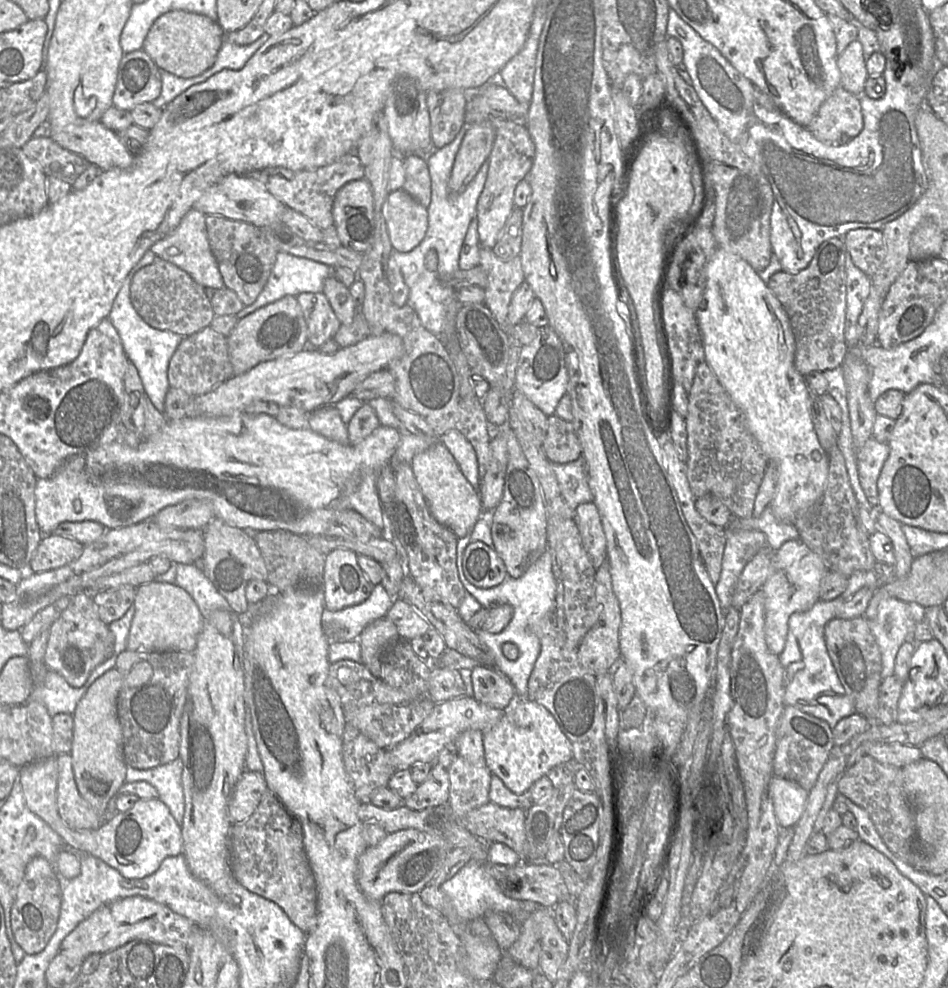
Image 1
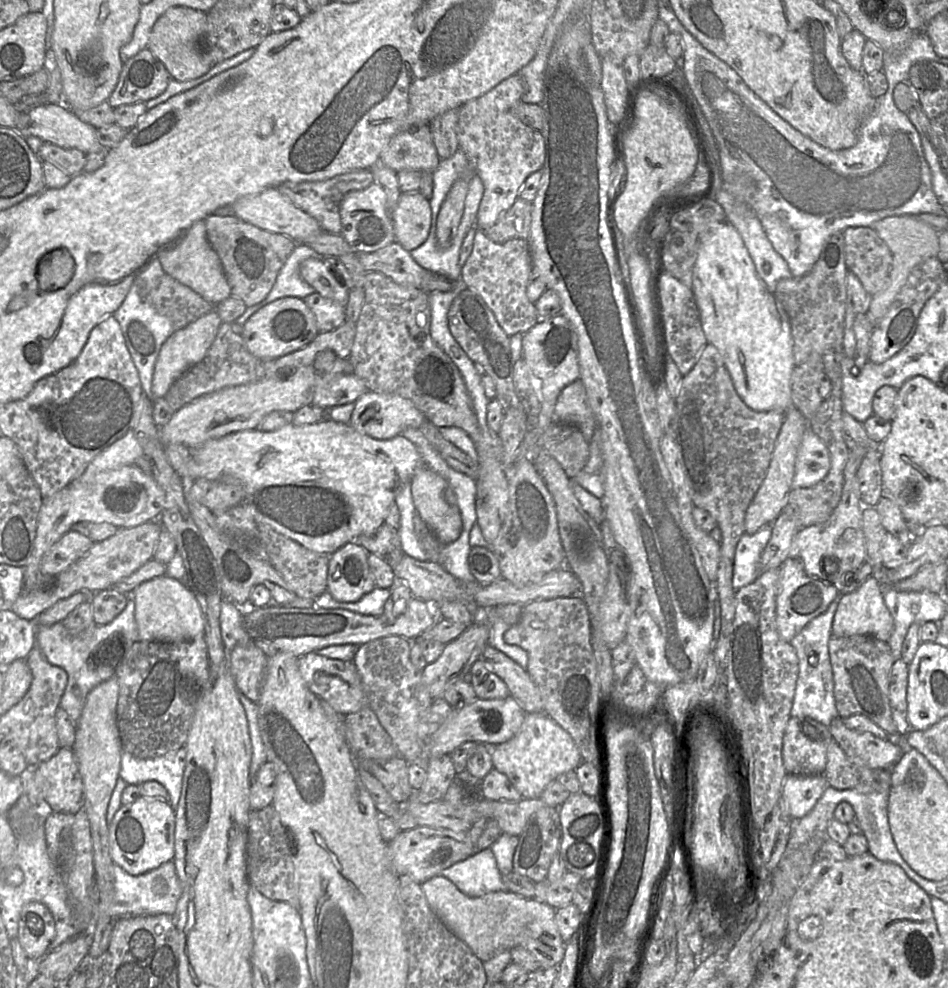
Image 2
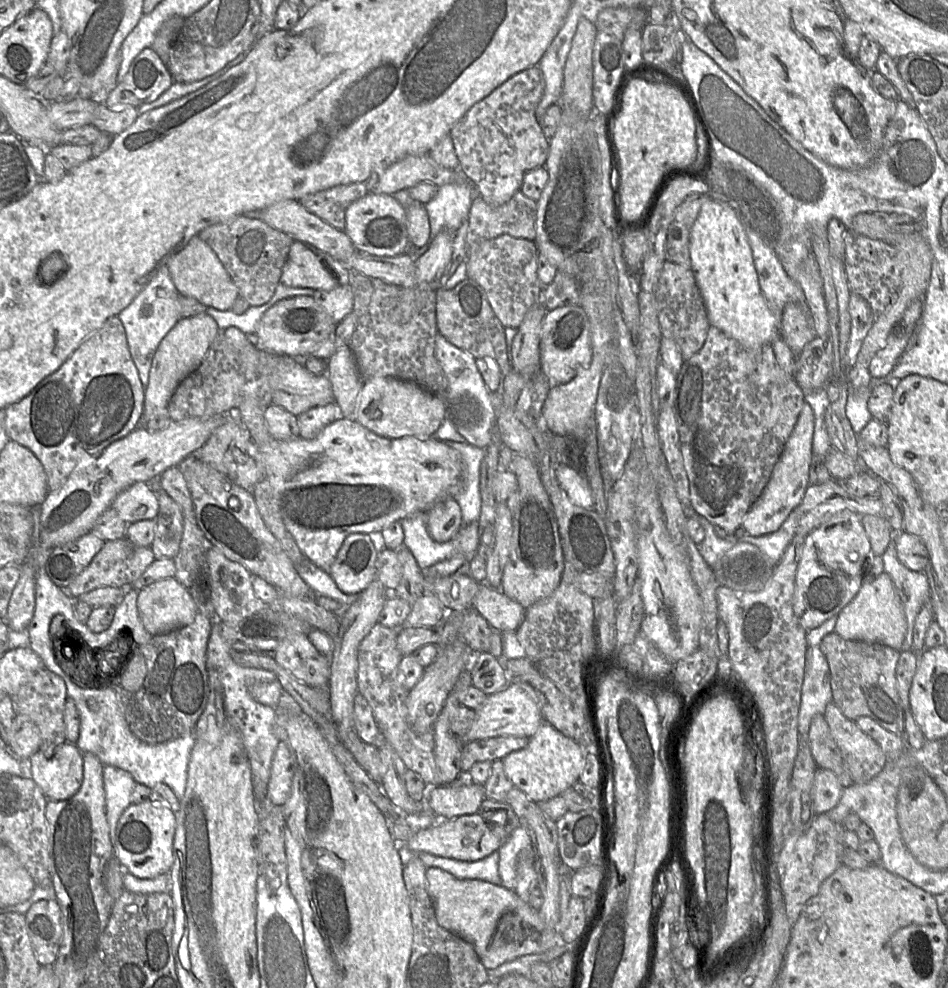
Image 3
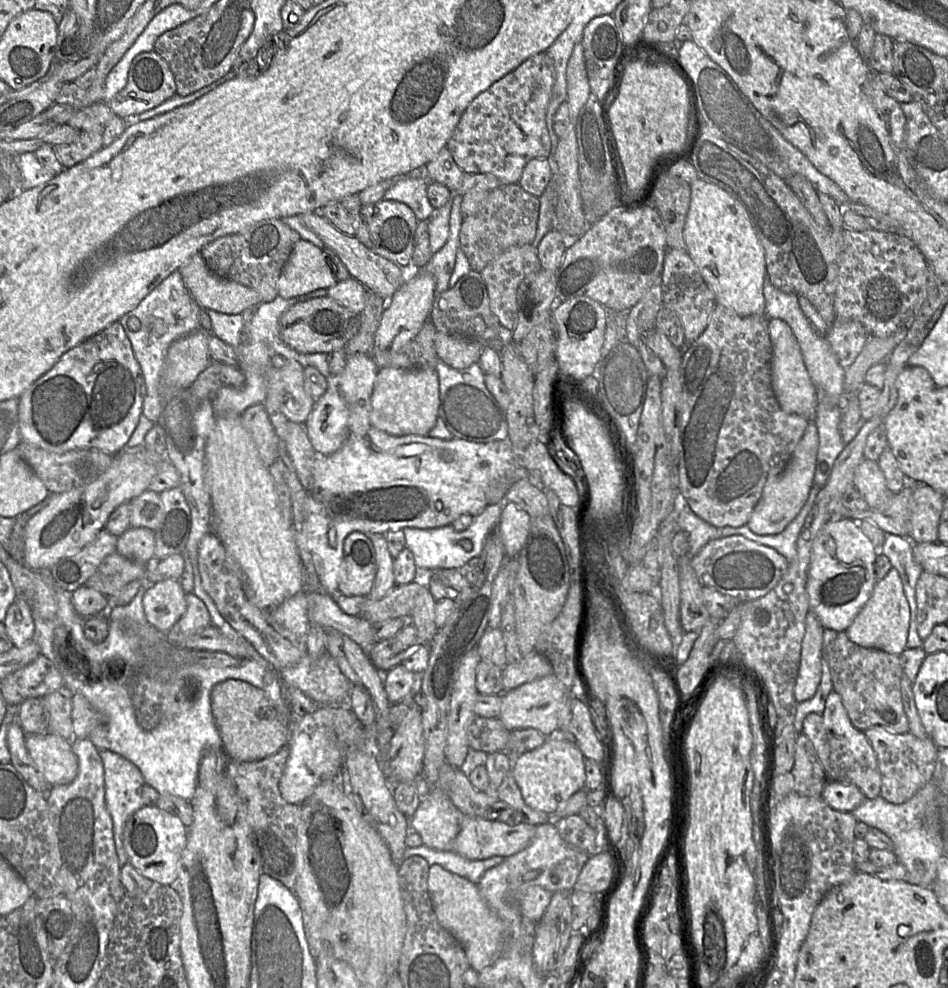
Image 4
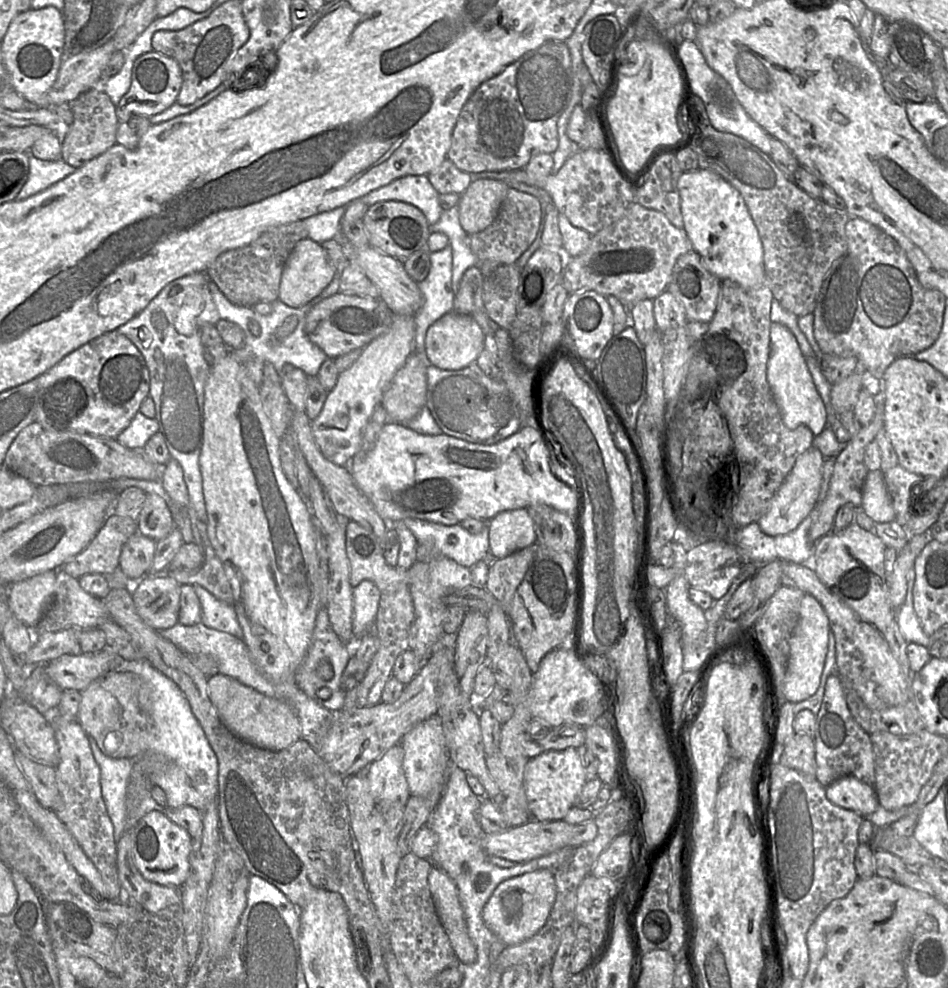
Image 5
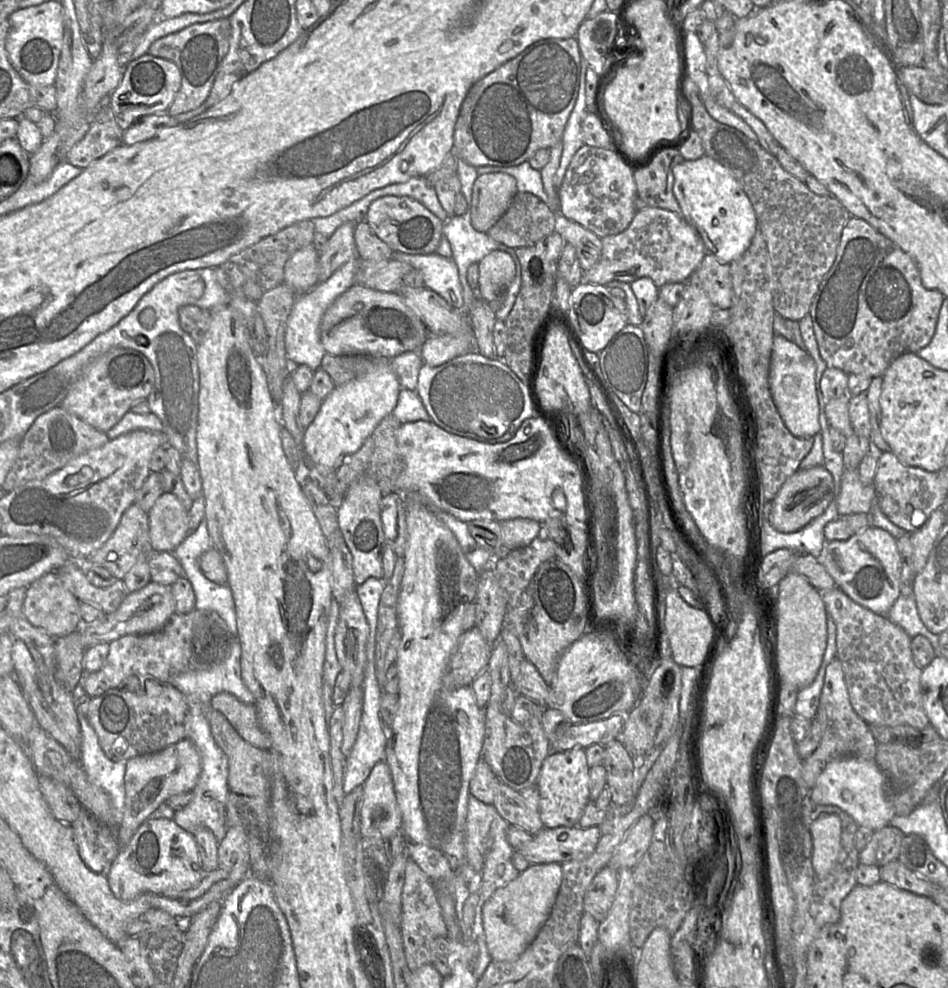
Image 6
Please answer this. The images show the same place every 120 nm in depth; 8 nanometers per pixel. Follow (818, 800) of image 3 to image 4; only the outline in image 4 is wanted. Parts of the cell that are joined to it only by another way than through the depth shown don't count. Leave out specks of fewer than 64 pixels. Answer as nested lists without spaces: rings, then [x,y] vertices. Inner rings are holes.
[[[827,781],[821,797],[830,807],[841,812],[852,812],[866,800],[857,786],[841,781]]]

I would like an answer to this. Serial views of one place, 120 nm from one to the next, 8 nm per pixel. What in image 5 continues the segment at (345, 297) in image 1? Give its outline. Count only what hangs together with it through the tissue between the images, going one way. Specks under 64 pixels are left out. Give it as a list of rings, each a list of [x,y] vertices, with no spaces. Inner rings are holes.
[[[310,238],[298,241],[289,254],[280,279],[279,299],[290,307],[300,307],[314,299],[337,275],[321,245]]]

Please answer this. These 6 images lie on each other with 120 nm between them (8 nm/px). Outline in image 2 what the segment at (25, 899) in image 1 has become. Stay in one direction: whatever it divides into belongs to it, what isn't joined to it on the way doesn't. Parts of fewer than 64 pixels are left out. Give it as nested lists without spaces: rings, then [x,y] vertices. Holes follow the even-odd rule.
[[[31,901],[23,907],[18,939],[29,958],[37,959],[48,953],[55,931],[53,915],[44,903]]]

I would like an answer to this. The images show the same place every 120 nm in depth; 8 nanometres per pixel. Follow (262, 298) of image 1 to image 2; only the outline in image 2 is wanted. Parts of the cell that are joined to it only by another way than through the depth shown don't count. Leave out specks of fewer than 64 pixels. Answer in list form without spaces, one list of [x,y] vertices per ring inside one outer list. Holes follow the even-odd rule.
[[[297,243],[280,269],[275,283],[266,298],[254,306],[247,307],[235,322],[243,326],[258,310],[277,299],[297,297],[303,300],[314,293],[314,288],[303,280],[299,272],[301,262],[310,257],[324,258],[306,243]]]

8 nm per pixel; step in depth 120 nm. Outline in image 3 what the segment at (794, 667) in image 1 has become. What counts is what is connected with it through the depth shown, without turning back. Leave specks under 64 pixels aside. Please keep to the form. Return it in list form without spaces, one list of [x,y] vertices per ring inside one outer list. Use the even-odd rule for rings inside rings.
[[[833,616],[806,633],[808,649],[798,714],[798,732],[803,741],[808,741],[807,734],[812,718],[824,714],[828,703],[833,701],[830,669],[821,650],[821,642],[827,634],[834,632],[836,621],[837,616]]]

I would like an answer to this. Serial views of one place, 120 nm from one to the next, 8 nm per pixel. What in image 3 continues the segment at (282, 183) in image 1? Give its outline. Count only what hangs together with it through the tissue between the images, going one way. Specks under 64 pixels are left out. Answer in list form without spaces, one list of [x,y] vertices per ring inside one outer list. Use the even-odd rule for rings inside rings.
[[[366,182],[337,185],[305,195],[298,200],[308,211],[338,230],[345,229],[345,211],[354,201],[369,193]]]

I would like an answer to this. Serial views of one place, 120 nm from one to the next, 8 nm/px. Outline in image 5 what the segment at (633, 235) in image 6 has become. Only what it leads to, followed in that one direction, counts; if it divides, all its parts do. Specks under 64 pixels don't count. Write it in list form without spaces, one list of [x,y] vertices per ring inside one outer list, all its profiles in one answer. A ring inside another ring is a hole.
[[[634,201],[615,222],[591,235],[588,248],[581,255],[567,258],[562,284],[571,293],[593,290],[615,296],[631,307],[644,299],[655,299],[667,289],[678,258],[694,250],[683,228],[675,227],[660,211]]]

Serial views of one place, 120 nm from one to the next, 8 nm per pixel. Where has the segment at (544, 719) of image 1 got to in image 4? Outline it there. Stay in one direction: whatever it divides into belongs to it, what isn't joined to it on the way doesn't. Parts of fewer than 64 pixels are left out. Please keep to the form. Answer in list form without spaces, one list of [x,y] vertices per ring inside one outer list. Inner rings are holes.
[[[547,737],[540,747],[512,758],[510,771],[525,803],[534,810],[553,815],[572,794],[584,789],[586,757],[574,742]]]

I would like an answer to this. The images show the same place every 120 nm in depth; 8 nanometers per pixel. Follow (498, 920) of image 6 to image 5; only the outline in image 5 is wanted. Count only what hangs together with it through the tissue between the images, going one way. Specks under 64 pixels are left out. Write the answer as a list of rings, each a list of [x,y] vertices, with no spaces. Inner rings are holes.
[[[539,869],[500,883],[485,904],[482,918],[506,946],[516,945],[535,935],[545,925],[555,899],[554,873],[548,869]]]

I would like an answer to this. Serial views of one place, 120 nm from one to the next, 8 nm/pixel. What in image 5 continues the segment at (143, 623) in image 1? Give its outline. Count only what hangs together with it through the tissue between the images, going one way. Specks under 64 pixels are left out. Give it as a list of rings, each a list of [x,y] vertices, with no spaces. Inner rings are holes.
[[[167,573],[145,575],[131,587],[136,611],[156,631],[178,623],[181,584]]]

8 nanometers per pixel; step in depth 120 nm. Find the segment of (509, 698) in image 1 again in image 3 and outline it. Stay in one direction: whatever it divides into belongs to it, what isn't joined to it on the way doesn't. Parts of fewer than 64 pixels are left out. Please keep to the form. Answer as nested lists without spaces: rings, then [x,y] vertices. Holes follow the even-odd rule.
[[[489,652],[477,654],[466,669],[471,674],[472,686],[487,696],[503,690],[511,682],[503,667],[503,660],[498,660]]]

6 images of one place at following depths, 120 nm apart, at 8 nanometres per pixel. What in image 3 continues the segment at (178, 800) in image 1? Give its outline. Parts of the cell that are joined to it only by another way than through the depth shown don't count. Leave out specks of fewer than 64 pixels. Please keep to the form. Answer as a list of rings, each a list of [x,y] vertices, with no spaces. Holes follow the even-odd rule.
[[[67,677],[62,678],[66,684],[67,694],[70,694],[81,711],[79,737],[75,745],[83,753],[95,754],[104,766],[111,765],[129,772],[138,784],[150,789],[158,784],[169,786],[181,801],[186,790],[188,763],[195,745],[195,730],[165,744],[145,744],[131,732],[125,719],[122,700],[117,690],[112,688],[113,683],[106,683],[89,692],[77,684],[71,686]],[[89,698],[97,701],[98,711],[89,708],[87,704]]]

